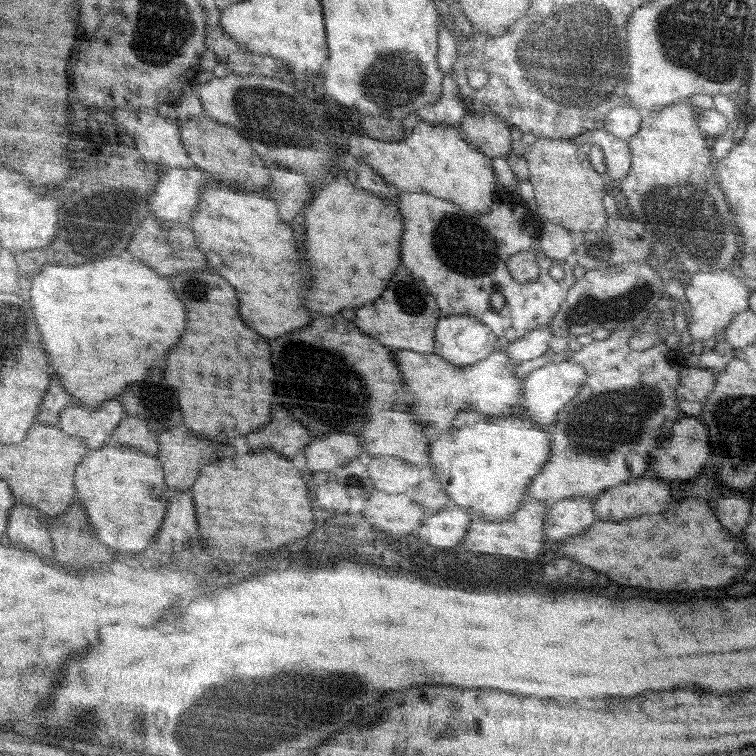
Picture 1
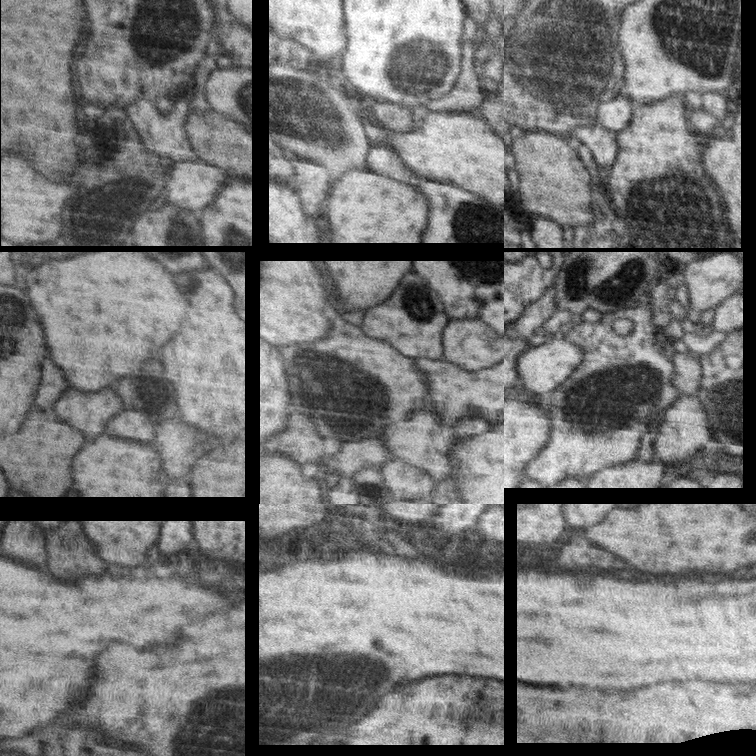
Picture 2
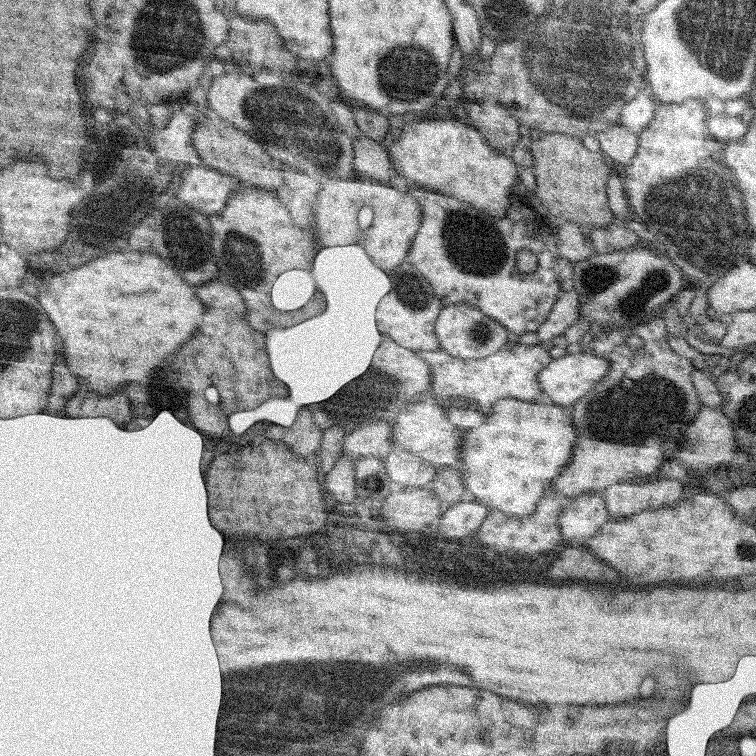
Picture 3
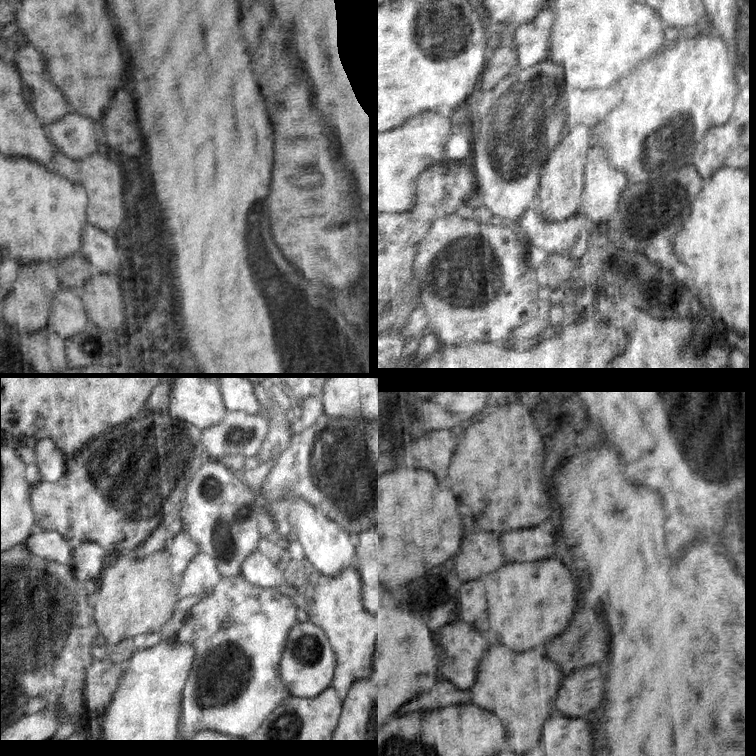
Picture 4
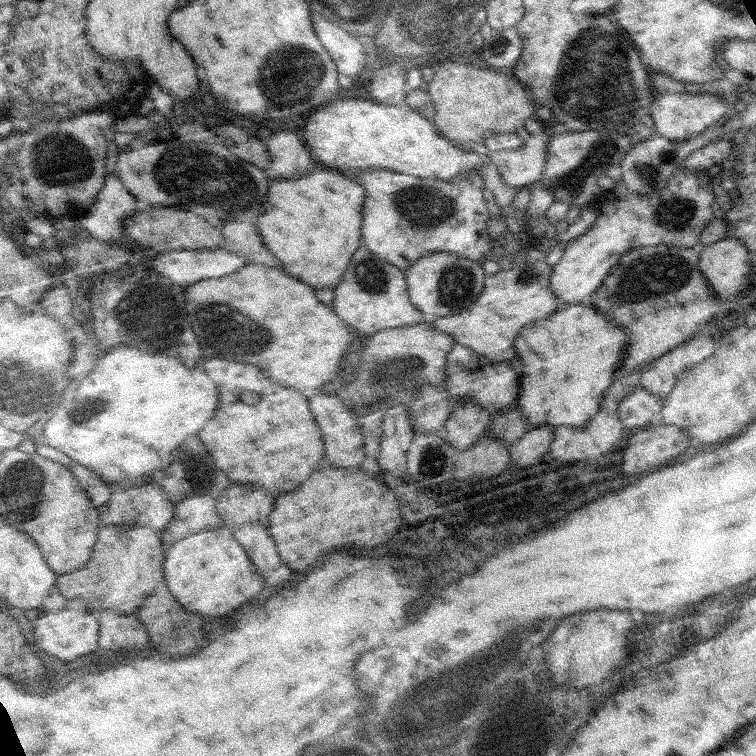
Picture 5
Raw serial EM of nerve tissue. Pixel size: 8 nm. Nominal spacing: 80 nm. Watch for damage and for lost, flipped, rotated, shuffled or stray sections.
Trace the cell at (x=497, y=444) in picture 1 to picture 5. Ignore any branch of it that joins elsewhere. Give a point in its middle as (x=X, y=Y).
(x=571, y=357)

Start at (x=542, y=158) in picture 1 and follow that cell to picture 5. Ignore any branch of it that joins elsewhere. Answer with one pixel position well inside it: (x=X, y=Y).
(x=470, y=104)

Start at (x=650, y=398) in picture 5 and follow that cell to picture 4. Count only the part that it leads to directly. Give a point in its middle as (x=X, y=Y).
(x=78, y=137)

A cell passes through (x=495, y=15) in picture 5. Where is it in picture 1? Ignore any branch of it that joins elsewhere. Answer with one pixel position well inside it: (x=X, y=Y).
(x=624, y=123)

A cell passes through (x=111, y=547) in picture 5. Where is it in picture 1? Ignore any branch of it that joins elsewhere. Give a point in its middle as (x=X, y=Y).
(x=42, y=471)

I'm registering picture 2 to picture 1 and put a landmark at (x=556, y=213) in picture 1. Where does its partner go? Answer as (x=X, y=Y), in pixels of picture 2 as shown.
(x=541, y=208)

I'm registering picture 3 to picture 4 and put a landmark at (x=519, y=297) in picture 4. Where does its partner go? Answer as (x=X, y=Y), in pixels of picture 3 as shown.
(x=135, y=82)

